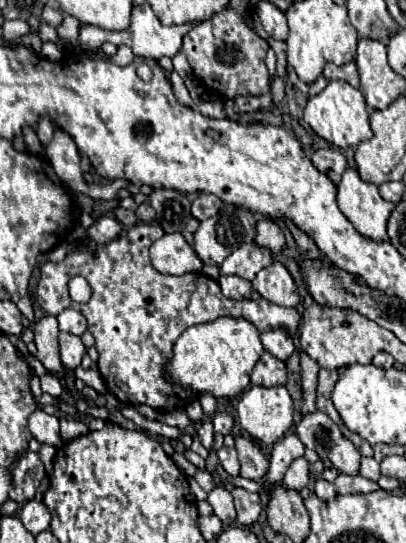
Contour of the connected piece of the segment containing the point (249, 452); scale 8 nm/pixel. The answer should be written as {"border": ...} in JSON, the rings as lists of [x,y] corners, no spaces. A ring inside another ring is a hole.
{"border":[[[242,436],[236,438],[236,450],[238,450],[238,460],[240,460],[240,476],[250,478],[250,480],[262,480],[268,472],[268,458],[260,452],[260,448]]]}

